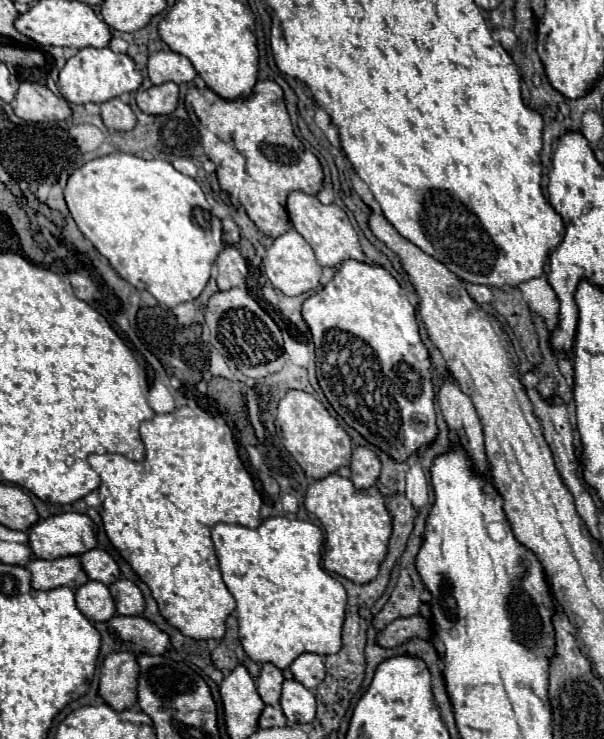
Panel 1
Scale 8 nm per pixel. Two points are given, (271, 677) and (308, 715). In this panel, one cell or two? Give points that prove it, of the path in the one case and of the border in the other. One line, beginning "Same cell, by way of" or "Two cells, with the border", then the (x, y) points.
Two cells, with the border (279, 707), (283, 683), (285, 682), (285, 679), (287, 677)

